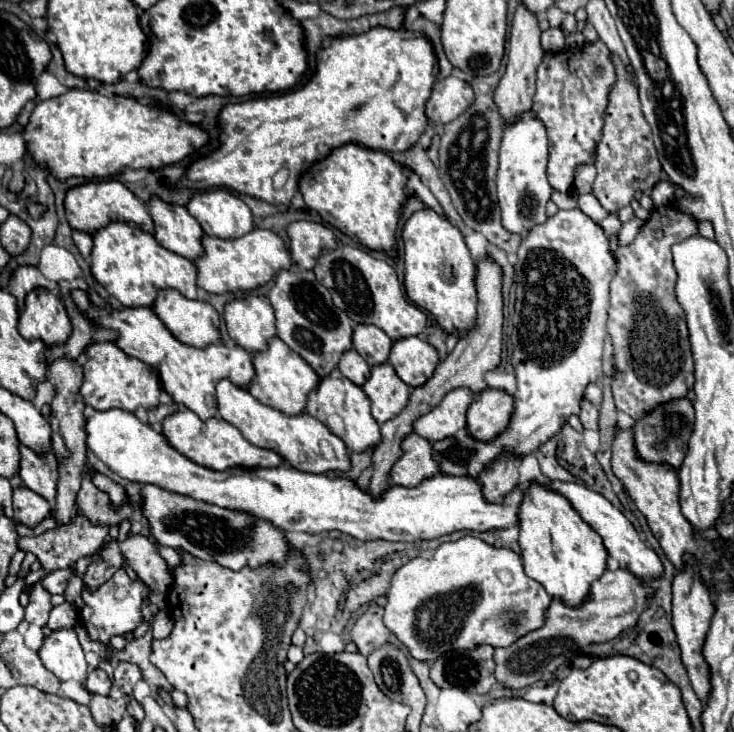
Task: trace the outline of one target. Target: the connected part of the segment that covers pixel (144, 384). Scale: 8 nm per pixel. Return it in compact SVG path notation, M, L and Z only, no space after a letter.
M93 342L87 346L87 362L83 364L83 374L85 378L81 386L81 396L85 404L93 406L95 410L121 408L135 412L137 406L151 410L159 404L161 394L159 372L137 358L129 358L113 342Z

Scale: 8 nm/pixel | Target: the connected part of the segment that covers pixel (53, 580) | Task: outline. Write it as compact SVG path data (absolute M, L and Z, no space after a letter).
M59 570L59 572L49 572L47 576L43 576L41 584L47 592L51 594L63 594L65 592L65 580L69 580L73 574L73 570Z

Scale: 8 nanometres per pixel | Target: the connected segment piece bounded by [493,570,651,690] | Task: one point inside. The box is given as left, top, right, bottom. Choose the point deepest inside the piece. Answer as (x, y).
(614, 602)

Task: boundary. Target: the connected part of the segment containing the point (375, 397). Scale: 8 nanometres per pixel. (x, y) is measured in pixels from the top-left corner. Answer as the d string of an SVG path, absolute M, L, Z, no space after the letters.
M389 362L371 368L363 392L371 400L371 414L377 422L387 422L395 418L407 404L411 388L397 376Z

